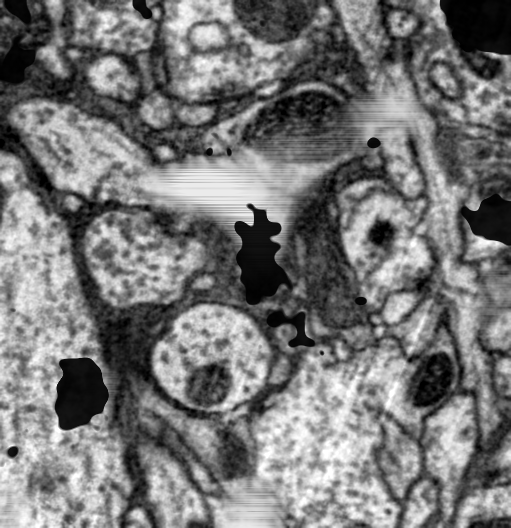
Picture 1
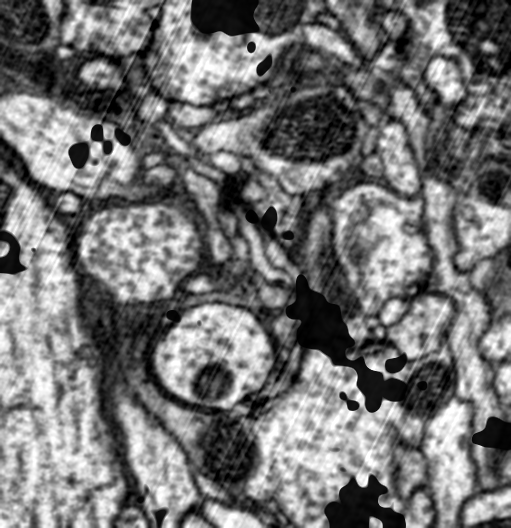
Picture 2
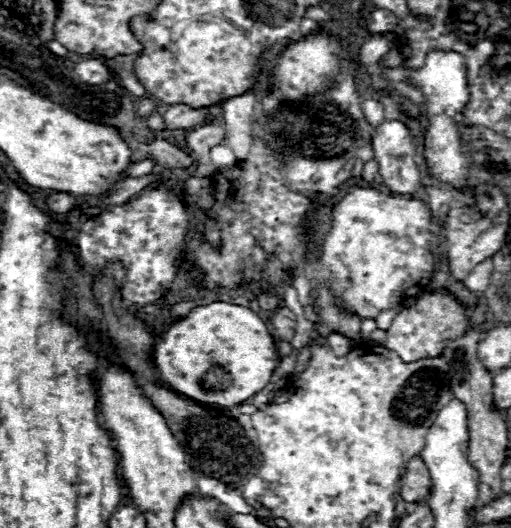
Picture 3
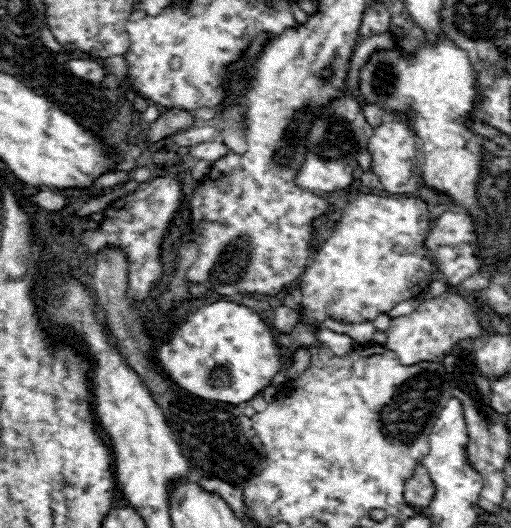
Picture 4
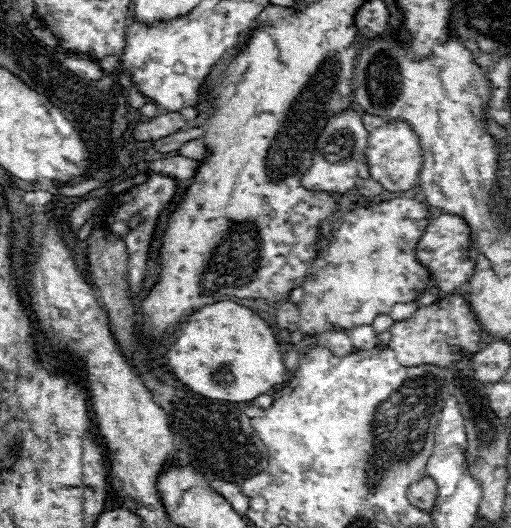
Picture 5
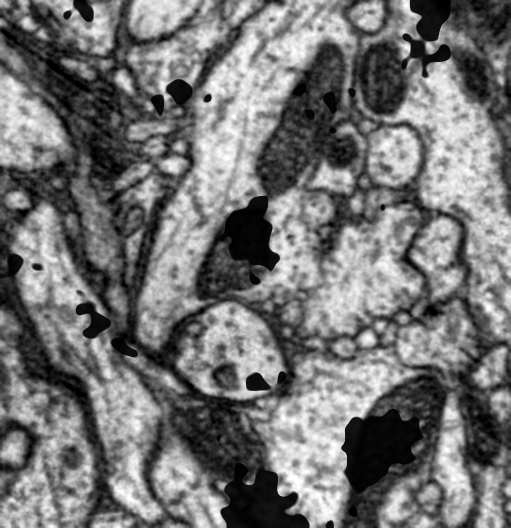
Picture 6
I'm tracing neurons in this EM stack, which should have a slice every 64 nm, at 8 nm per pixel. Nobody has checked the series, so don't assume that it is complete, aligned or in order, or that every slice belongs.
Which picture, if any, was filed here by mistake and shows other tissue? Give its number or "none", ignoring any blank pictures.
none

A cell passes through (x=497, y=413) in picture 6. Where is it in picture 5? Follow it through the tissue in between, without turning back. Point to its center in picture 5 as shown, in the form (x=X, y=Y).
(x=504, y=398)

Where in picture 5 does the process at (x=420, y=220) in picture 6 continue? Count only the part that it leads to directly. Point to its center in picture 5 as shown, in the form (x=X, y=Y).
(x=372, y=265)

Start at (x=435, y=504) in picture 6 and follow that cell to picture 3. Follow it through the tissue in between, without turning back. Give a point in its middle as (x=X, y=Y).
(x=416, y=483)

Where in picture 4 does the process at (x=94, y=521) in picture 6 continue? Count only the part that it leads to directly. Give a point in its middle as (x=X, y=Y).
(x=122, y=525)

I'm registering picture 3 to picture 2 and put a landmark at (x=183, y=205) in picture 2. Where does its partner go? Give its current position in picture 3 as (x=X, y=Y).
(x=183, y=205)

